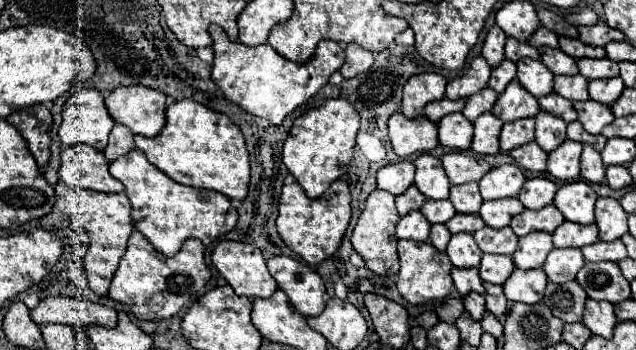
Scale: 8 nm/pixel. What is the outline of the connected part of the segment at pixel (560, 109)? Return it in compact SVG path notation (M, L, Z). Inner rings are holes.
M556 92L538 98L538 104L540 104L540 108L542 108L544 112L550 112L550 114L554 114L554 116L560 116L560 118L564 118L566 122L574 122L574 120L578 118L578 116L574 114L572 102L566 100L566 98L562 98L562 96L558 96Z

